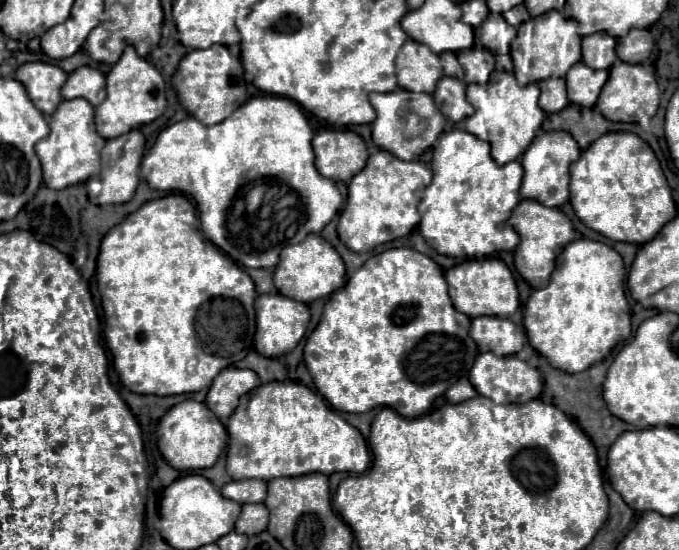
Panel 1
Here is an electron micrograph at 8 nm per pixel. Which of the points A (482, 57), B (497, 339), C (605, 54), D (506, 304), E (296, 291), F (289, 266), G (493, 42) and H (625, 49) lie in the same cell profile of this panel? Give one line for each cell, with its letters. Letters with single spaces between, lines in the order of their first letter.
A
B
C
D
E F
G
H

